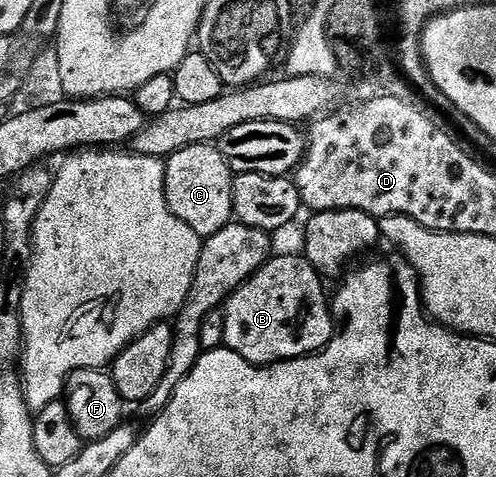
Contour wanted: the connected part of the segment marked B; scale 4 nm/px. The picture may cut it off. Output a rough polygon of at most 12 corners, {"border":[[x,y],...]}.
{"border":[[269,258],[229,297],[224,346],[261,365],[324,350],[325,280]]}

